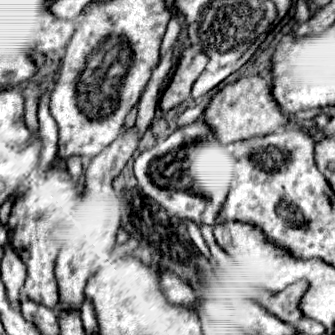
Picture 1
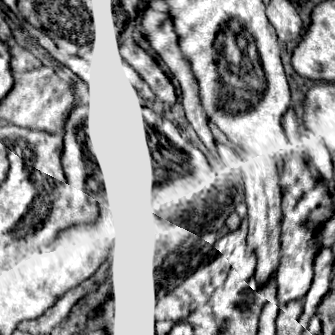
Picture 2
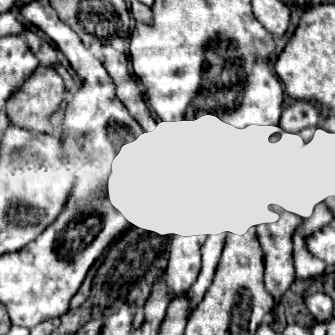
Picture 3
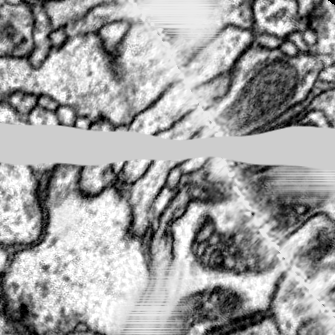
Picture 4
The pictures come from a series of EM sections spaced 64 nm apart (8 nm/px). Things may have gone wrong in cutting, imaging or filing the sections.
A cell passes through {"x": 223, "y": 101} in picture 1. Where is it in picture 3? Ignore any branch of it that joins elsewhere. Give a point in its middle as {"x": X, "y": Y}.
{"x": 31, "y": 107}

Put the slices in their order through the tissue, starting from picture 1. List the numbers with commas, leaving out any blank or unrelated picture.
1, 2, 3, 4

